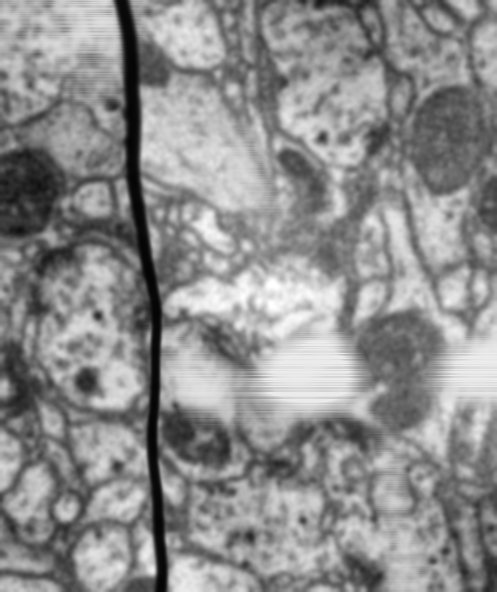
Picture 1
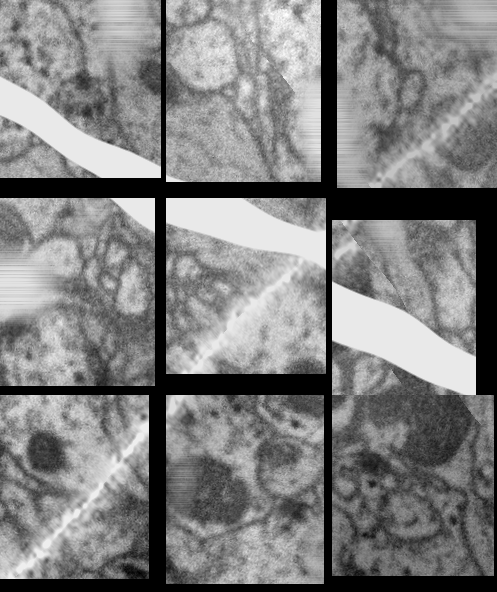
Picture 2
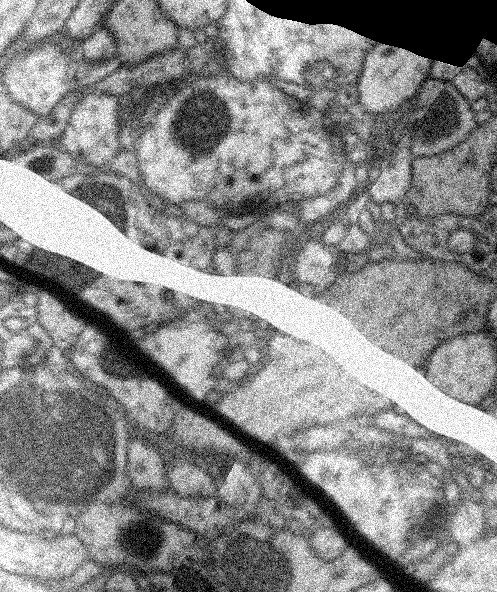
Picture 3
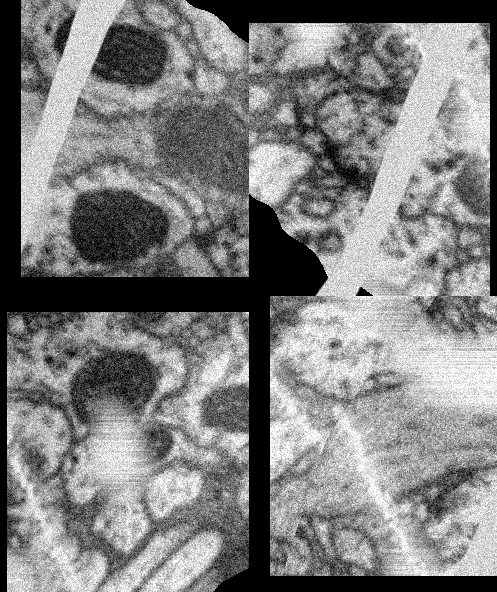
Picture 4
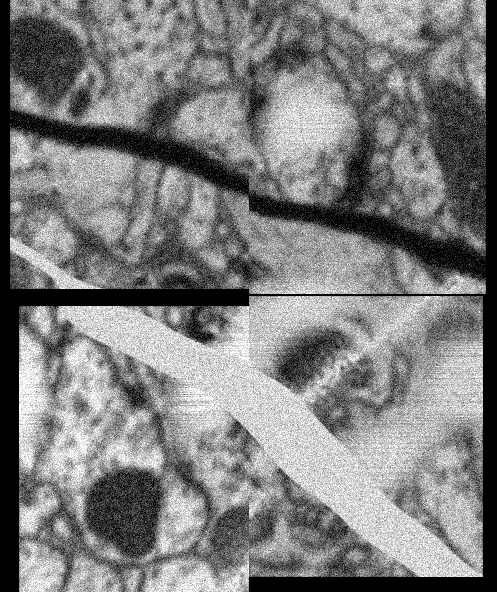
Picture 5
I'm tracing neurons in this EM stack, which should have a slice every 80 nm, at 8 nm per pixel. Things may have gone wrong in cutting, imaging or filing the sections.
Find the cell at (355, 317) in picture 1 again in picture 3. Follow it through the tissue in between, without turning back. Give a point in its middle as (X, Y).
(145, 468)

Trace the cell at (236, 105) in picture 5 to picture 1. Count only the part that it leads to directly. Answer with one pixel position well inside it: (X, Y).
(188, 31)

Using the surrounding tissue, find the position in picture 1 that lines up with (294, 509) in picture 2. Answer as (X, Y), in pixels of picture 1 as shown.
(280, 469)

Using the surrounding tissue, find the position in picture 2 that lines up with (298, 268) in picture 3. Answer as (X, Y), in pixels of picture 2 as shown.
(141, 297)

